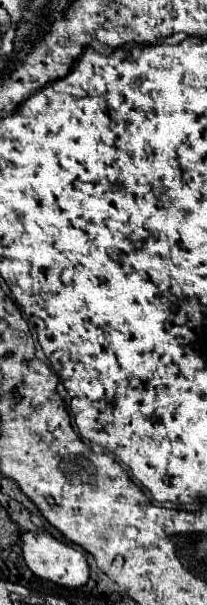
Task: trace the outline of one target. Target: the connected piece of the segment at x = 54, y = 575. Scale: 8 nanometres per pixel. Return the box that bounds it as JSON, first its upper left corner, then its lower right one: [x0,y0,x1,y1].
[22,533,90,587]

